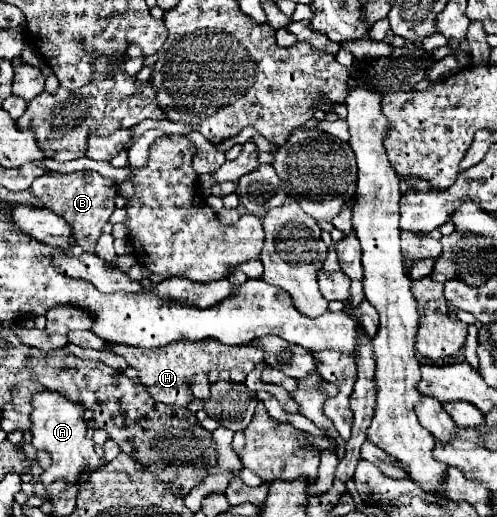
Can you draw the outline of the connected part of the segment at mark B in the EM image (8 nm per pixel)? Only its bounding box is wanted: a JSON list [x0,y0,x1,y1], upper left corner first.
[31,170,117,254]

